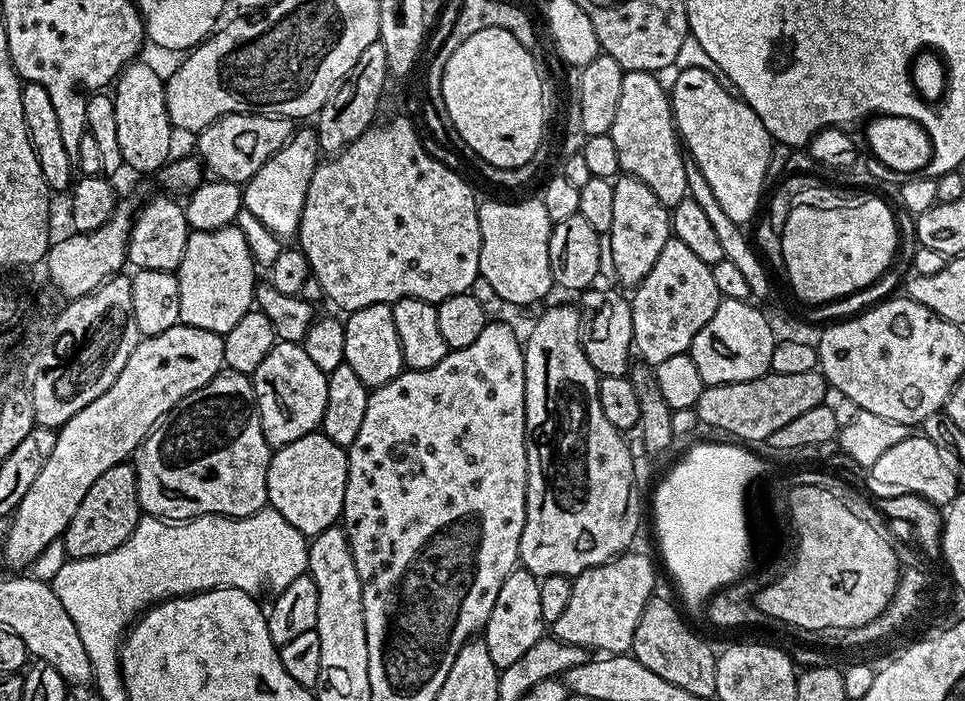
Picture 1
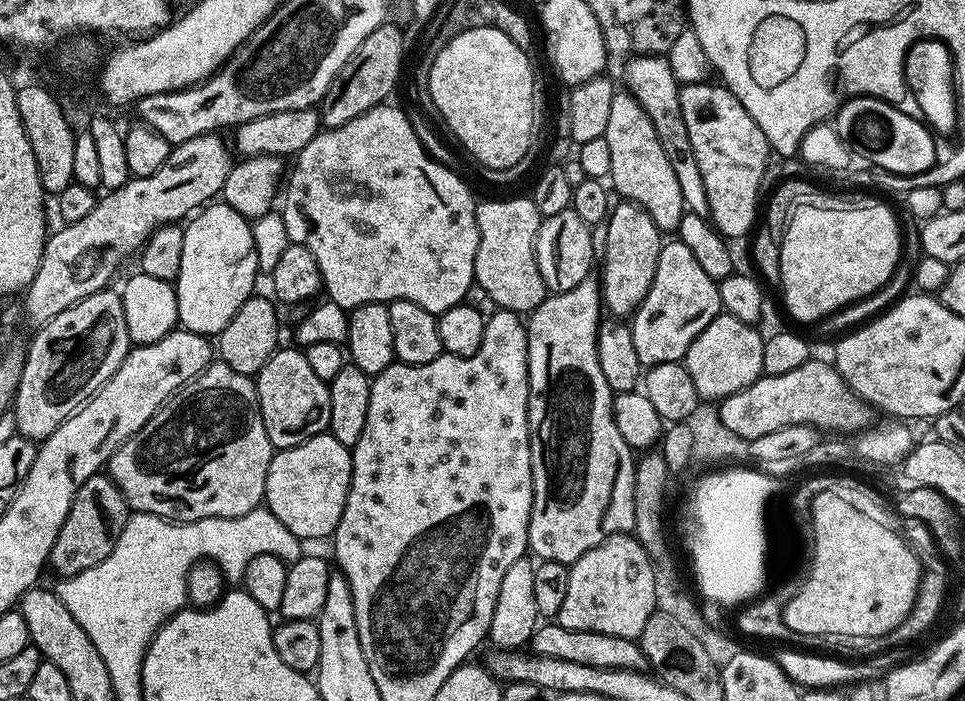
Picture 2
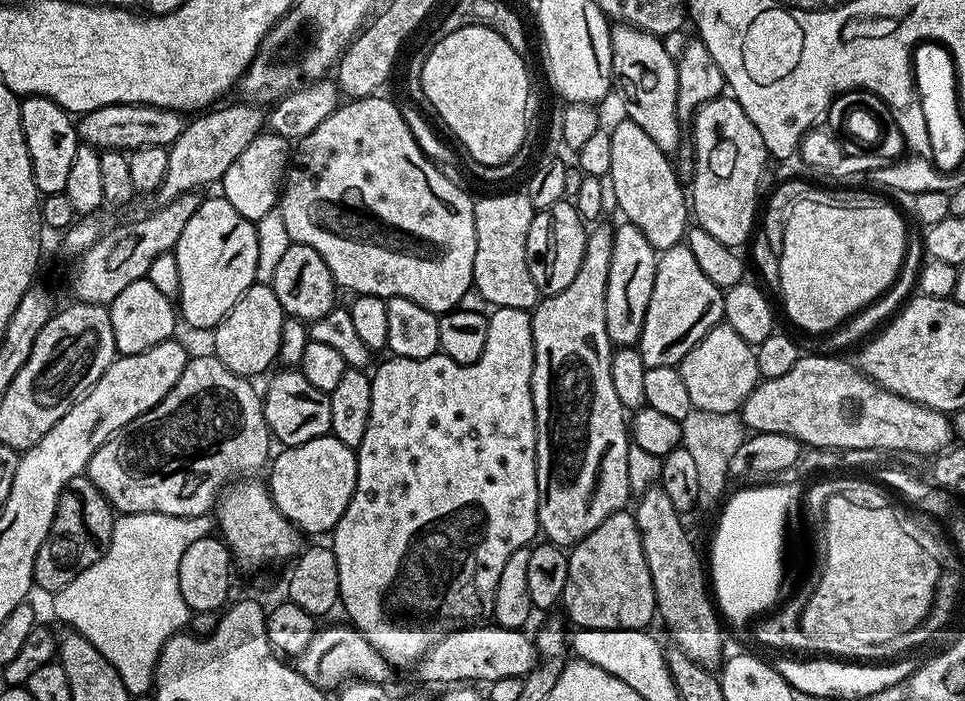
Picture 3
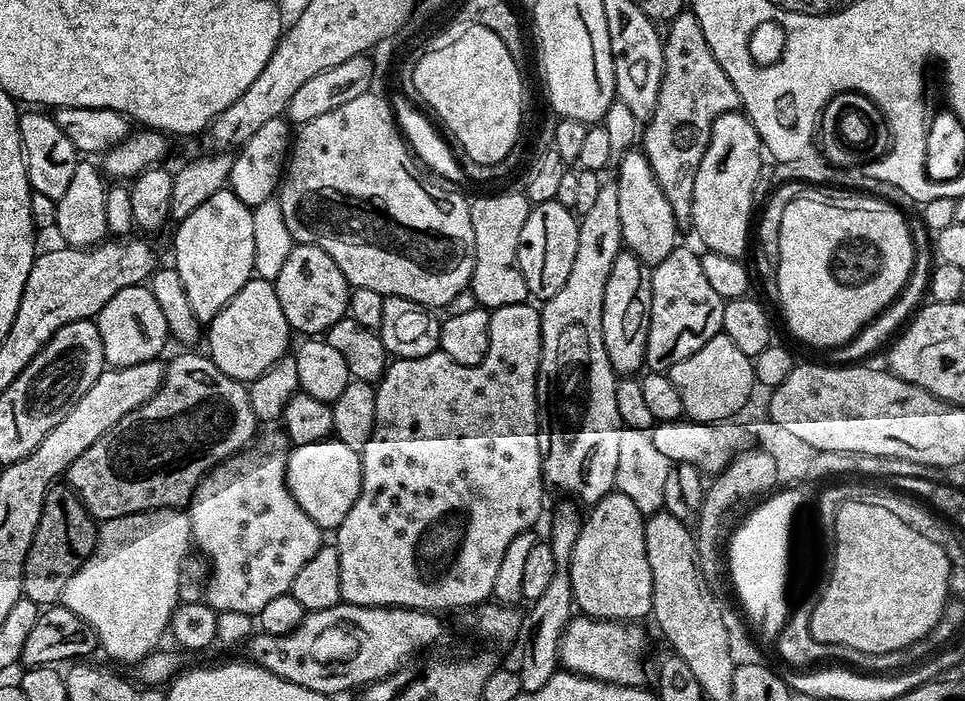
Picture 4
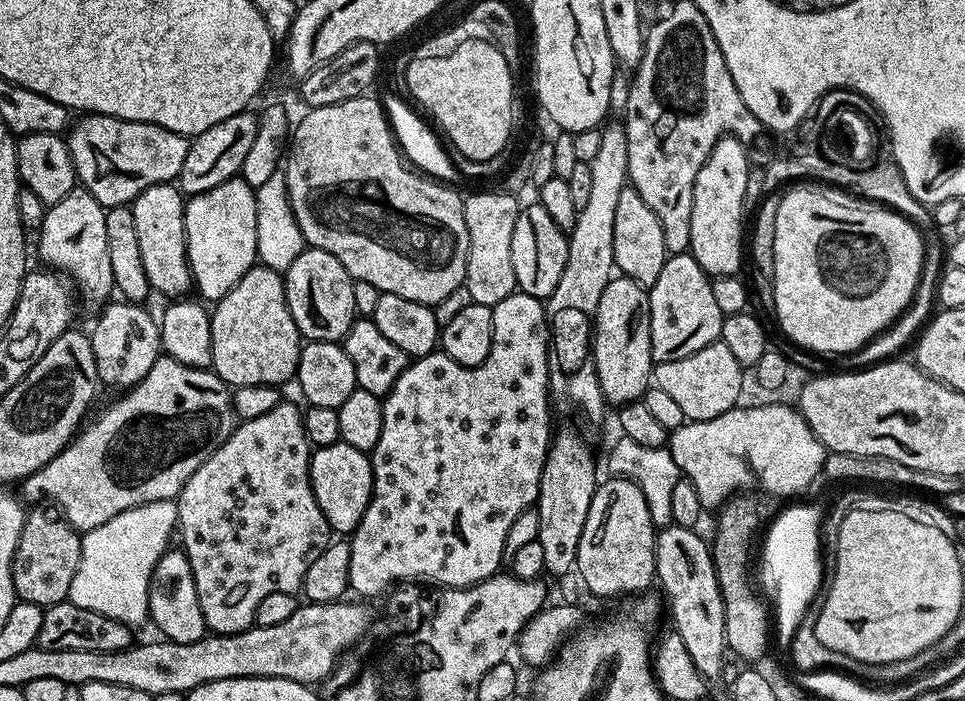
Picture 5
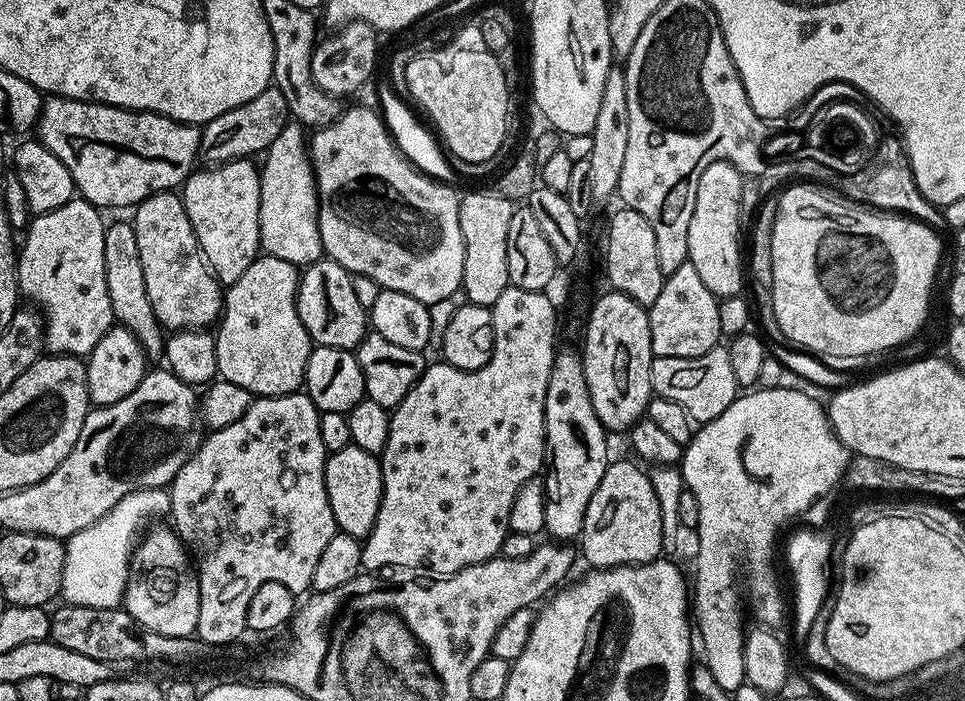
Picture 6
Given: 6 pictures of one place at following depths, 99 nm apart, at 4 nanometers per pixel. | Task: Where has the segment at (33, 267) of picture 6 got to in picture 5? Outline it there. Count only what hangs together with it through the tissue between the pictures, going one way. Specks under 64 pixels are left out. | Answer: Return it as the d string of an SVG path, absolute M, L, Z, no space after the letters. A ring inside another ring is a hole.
M83 187L72 189L66 198L62 198L45 211L44 221L38 230L40 236L40 256L45 260L49 269L63 274L74 285L75 291L89 304L90 307L99 309L109 303L114 292L114 274L110 270L110 253L106 246L106 209L93 198Z

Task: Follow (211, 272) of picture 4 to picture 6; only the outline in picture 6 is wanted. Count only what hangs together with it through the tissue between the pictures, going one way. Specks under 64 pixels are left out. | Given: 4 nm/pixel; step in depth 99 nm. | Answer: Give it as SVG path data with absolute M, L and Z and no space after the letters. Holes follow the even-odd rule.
M245 158L243 160L228 160L224 164L217 164L215 166L201 167L201 172L196 172L184 184L184 192L182 191L182 199L184 202L184 209L190 218L190 226L194 230L194 234L200 243L200 249L204 251L204 256L208 259L208 265L212 267L212 272L216 279L220 281L221 285L227 286L238 282L238 278L242 278L242 274L246 274L246 266L250 266L255 262L258 253L261 251L260 246L260 174L257 165L252 165L251 159Z

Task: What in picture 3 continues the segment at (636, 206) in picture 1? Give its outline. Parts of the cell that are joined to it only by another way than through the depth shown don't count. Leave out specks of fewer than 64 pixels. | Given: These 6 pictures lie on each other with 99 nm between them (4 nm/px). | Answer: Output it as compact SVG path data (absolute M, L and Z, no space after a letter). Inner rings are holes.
M624 222L612 233L610 278L606 282L606 330L613 345L631 348L639 345L642 326L646 322L646 306L654 290L658 253L646 242L646 234L638 226Z

